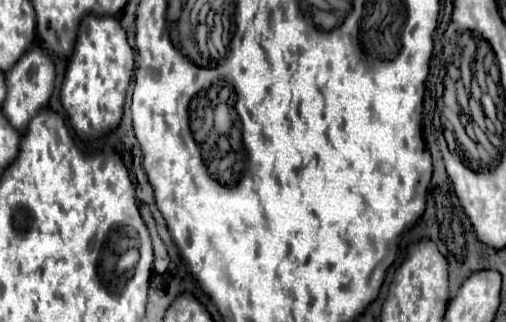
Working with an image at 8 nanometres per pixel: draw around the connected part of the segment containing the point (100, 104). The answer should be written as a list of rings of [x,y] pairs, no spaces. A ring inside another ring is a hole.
[[[84,17],[62,85],[62,105],[82,141],[94,141],[120,125],[132,69],[134,49],[128,45],[120,21],[116,17]]]

